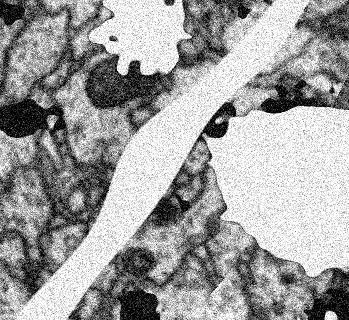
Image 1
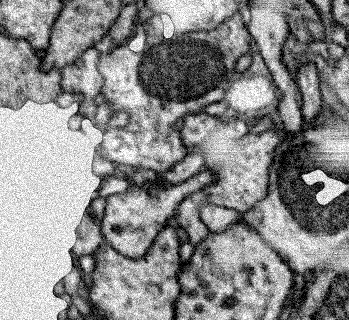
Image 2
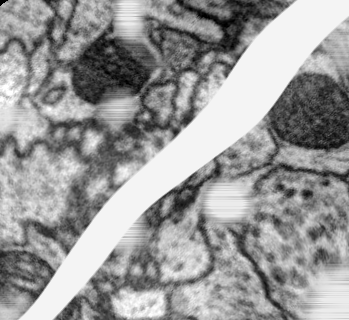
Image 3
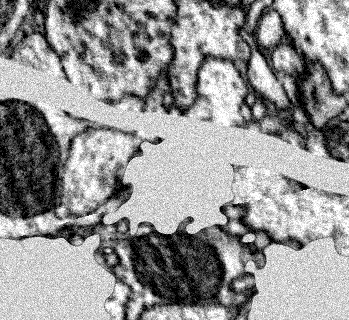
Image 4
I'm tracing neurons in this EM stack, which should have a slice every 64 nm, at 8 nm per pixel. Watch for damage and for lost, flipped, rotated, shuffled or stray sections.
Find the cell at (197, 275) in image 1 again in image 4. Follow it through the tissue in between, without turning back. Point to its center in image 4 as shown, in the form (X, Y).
(204, 30)

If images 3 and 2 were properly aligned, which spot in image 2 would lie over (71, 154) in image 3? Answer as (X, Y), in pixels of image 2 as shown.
(100, 115)

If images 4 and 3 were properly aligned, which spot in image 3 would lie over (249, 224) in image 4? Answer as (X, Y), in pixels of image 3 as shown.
(73, 133)

